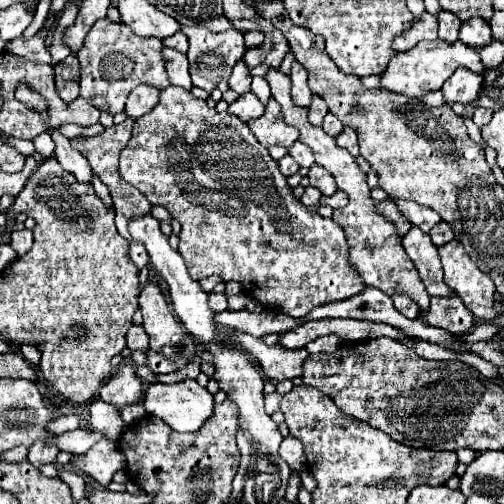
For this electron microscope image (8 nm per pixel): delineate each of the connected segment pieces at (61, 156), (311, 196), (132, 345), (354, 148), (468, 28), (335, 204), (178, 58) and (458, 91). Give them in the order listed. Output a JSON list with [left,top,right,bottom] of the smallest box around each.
[[49,129,93,183],[301,187,321,211],[127,325,149,351],[337,127,359,157],[459,17,493,49],[321,191,347,209],[161,47,191,89],[441,67,483,103]]

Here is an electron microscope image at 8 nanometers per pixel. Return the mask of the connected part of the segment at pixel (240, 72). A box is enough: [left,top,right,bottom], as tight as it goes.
[229,61,251,95]

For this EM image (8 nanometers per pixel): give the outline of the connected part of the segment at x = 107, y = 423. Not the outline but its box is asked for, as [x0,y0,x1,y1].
[89,399,125,441]

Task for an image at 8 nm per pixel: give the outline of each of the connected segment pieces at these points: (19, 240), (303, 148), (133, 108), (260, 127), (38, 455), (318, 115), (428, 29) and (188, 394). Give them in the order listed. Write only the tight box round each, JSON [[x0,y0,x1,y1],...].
[[11,229,33,255],[289,141,313,167],[125,85,159,119],[249,97,299,147],[29,443,59,469],[309,95,327,125],[393,13,437,51],[143,379,213,433]]

